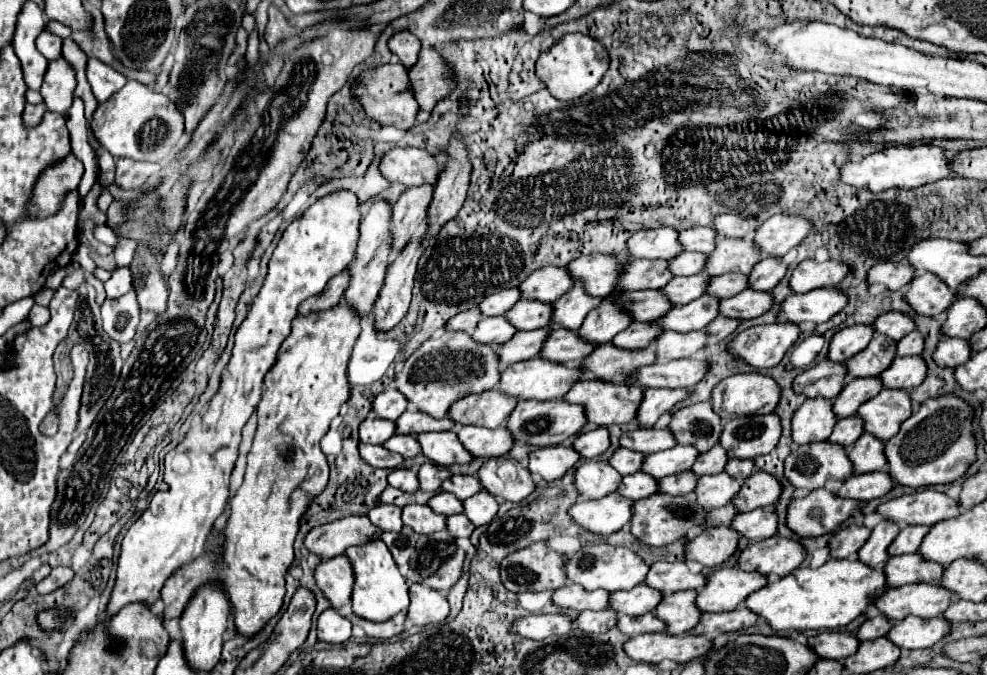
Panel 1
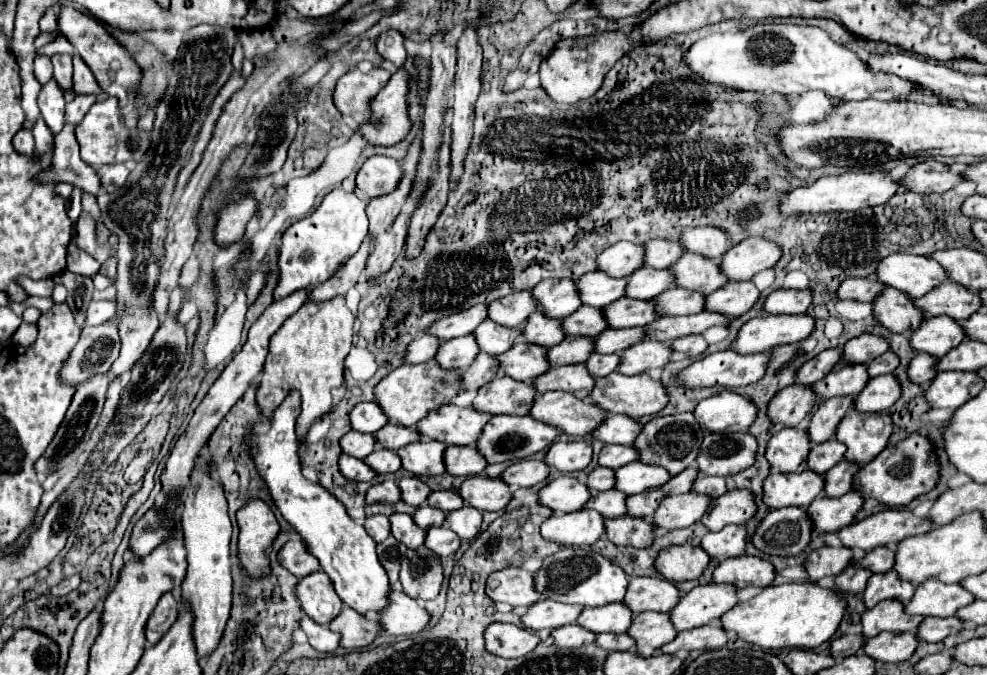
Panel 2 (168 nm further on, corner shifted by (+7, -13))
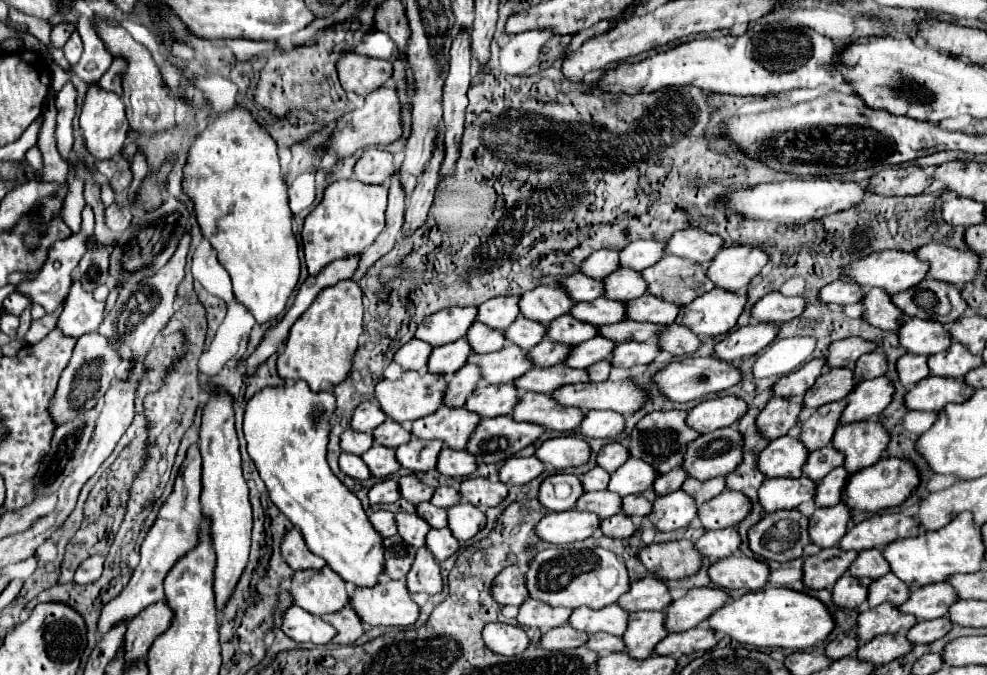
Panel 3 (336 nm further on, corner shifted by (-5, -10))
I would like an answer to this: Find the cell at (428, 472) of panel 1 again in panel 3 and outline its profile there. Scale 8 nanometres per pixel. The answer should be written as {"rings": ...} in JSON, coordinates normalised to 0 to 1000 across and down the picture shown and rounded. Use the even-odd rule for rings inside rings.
{"rings":[[[421,704],[405,707],[403,716],[405,716],[405,730],[407,730],[407,736],[413,739],[415,745],[419,745],[419,748],[424,748],[424,745],[428,745],[428,742],[436,742],[438,733],[440,733],[440,721],[430,719]]]}

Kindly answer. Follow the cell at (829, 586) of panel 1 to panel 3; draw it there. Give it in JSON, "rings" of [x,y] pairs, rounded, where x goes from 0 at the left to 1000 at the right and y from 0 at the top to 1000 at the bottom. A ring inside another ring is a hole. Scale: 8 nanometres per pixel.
{"rings":[[[776,870],[760,876],[750,887],[742,887],[738,896],[727,902],[717,923],[723,935],[740,941],[754,956],[792,959],[804,964],[813,964],[835,950],[847,929],[845,914],[831,887],[796,870]]]}

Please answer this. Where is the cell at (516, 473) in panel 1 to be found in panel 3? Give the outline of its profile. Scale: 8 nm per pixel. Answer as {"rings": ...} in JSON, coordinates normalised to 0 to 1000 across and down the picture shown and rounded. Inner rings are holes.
{"rings":[[[470,710],[466,719],[468,742],[474,742],[482,751],[503,751],[507,742],[513,739],[515,721],[507,713],[496,710]]]}

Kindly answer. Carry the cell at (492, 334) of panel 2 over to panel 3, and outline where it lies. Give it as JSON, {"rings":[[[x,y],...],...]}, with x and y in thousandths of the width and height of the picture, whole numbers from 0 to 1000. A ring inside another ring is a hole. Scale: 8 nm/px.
{"rings":[[[480,479],[472,499],[478,508],[480,523],[507,520],[507,514],[513,514],[513,508],[515,508],[515,502],[511,502],[511,490],[498,487],[498,484],[490,481],[490,479]]]}

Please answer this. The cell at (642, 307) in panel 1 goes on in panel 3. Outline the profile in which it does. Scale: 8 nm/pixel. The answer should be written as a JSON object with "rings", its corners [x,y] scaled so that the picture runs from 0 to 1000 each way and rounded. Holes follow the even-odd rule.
{"rings":[[[569,467],[567,473],[561,473],[555,484],[555,499],[565,505],[565,508],[575,508],[575,511],[588,511],[590,505],[596,505],[606,496],[606,484],[600,479],[588,476],[580,467]]]}

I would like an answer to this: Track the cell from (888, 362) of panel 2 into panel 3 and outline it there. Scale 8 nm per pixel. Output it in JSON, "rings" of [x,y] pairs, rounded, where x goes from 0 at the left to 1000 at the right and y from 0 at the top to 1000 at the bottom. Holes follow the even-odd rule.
{"rings":[[[886,520],[879,526],[873,526],[867,541],[865,541],[865,556],[867,561],[875,564],[875,561],[886,561],[892,559],[900,550],[900,532],[894,520]]]}

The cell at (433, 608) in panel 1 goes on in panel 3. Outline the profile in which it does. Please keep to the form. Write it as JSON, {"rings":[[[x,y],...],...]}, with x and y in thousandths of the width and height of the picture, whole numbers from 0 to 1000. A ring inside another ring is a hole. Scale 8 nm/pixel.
{"rings":[[[385,858],[379,873],[361,870],[355,896],[361,899],[365,917],[377,929],[415,929],[426,911],[426,899],[415,884],[411,861]]]}

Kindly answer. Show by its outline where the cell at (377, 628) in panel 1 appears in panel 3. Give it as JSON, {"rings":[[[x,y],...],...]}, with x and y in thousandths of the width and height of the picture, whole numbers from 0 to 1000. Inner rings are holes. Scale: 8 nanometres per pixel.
{"rings":[[[349,899],[342,908],[334,908],[334,911],[326,911],[326,917],[330,923],[334,923],[336,929],[340,929],[342,941],[336,953],[344,953],[344,956],[357,956],[363,944],[367,944],[371,938],[367,917],[363,914],[363,908],[357,899]]]}

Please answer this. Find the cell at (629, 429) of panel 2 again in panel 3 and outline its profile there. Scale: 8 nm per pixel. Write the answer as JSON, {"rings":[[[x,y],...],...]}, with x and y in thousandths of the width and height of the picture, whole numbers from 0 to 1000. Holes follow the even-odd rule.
{"rings":[[[596,609],[586,639],[592,647],[624,650],[632,639],[632,615],[624,615],[624,609]]]}

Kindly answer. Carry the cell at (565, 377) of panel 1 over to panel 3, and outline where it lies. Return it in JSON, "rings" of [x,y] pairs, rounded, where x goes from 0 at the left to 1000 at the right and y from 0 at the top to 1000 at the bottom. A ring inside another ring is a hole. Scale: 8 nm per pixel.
{"rings":[[[521,567],[486,570],[472,594],[472,603],[486,612],[486,618],[505,618],[519,612],[519,603],[527,594],[525,573]]]}

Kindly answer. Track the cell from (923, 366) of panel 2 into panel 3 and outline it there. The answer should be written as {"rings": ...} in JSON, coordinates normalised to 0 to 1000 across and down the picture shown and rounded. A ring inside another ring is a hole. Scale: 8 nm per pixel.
{"rings":[[[918,523],[910,532],[910,556],[912,556],[912,567],[922,576],[928,567],[932,567],[932,561],[938,561],[942,556],[940,550],[940,529],[936,526],[924,526]]]}

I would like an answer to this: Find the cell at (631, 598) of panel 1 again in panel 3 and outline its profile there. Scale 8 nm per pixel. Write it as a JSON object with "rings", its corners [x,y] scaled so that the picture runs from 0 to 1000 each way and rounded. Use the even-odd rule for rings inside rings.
{"rings":[[[622,893],[606,905],[598,899],[586,899],[580,905],[580,914],[575,917],[575,923],[584,929],[586,935],[594,935],[598,941],[606,935],[614,935],[614,938],[630,944],[636,929],[636,914],[638,908],[630,902],[626,893]]]}

